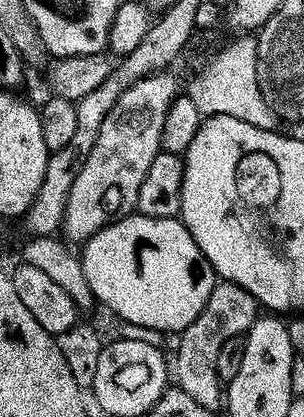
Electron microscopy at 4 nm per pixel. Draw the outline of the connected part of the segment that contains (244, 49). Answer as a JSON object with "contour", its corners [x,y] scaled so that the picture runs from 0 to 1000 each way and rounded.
{"contour":[[[780,86],[770,101],[753,101],[648,180],[635,187],[615,216],[615,230],[655,259],[664,278],[773,278],[773,288],[799,288],[799,297],[839,297],[839,307],[868,312],[901,309],[901,257],[859,225],[852,192],[845,189],[845,96],[832,86]]]}

